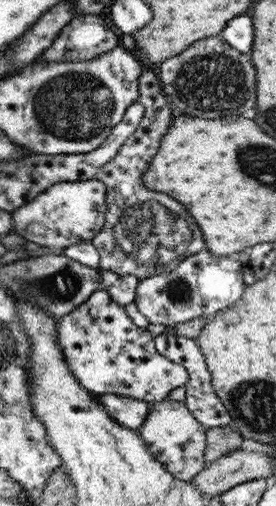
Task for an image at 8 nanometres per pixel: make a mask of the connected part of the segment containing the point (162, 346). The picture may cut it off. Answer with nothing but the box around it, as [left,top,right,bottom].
[155,332,233,429]

